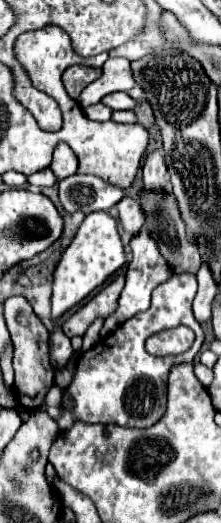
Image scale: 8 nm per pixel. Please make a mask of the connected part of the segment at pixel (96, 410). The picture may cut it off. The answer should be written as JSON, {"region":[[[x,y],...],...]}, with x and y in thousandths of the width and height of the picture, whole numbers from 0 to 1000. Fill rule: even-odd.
{"region":[[[819,520],[783,524],[756,539],[719,543],[692,558],[683,589],[665,597],[611,600],[593,612],[557,616],[529,631],[511,631],[493,642],[457,646],[412,669],[376,673],[348,685],[348,711],[303,742],[330,761],[330,780],[303,784],[276,776],[285,795],[258,803],[276,822],[303,822],[339,803],[367,807],[448,807],[448,811],[529,811],[566,818],[674,818],[692,815],[738,792],[756,776],[756,719],[774,700],[873,692],[882,677],[900,673],[928,639],[910,631],[910,620],[882,612],[864,581],[891,562],[891,535],[882,524]],[[801,623],[855,623],[882,635],[873,662],[810,681],[683,681],[656,669],[656,650],[729,631],[801,627]]]}

